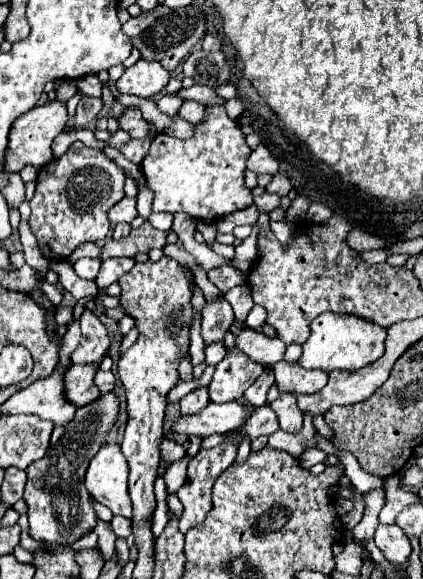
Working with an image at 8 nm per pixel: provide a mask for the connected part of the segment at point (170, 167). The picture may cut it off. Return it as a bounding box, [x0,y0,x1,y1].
[141,107,253,219]

